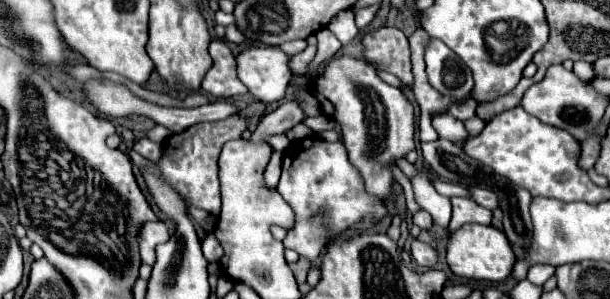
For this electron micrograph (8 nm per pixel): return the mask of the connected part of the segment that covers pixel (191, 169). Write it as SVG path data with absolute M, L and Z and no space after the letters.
M233 114L225 120L219 120L214 124L201 124L191 126L185 132L173 134L165 142L165 152L155 166L163 172L163 178L191 204L197 208L203 208L209 214L221 212L221 194L219 194L219 176L217 176L217 158L225 142L241 138L241 132L247 128L245 120L239 114Z

